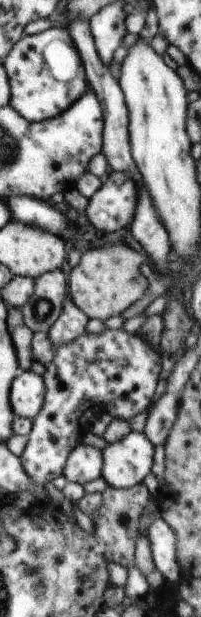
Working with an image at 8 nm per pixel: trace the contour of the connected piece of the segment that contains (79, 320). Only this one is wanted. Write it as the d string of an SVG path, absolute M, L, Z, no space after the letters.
M72 299L64 301L60 317L54 321L50 331L47 331L48 339L54 347L66 345L85 332L89 321L86 313L80 311Z

